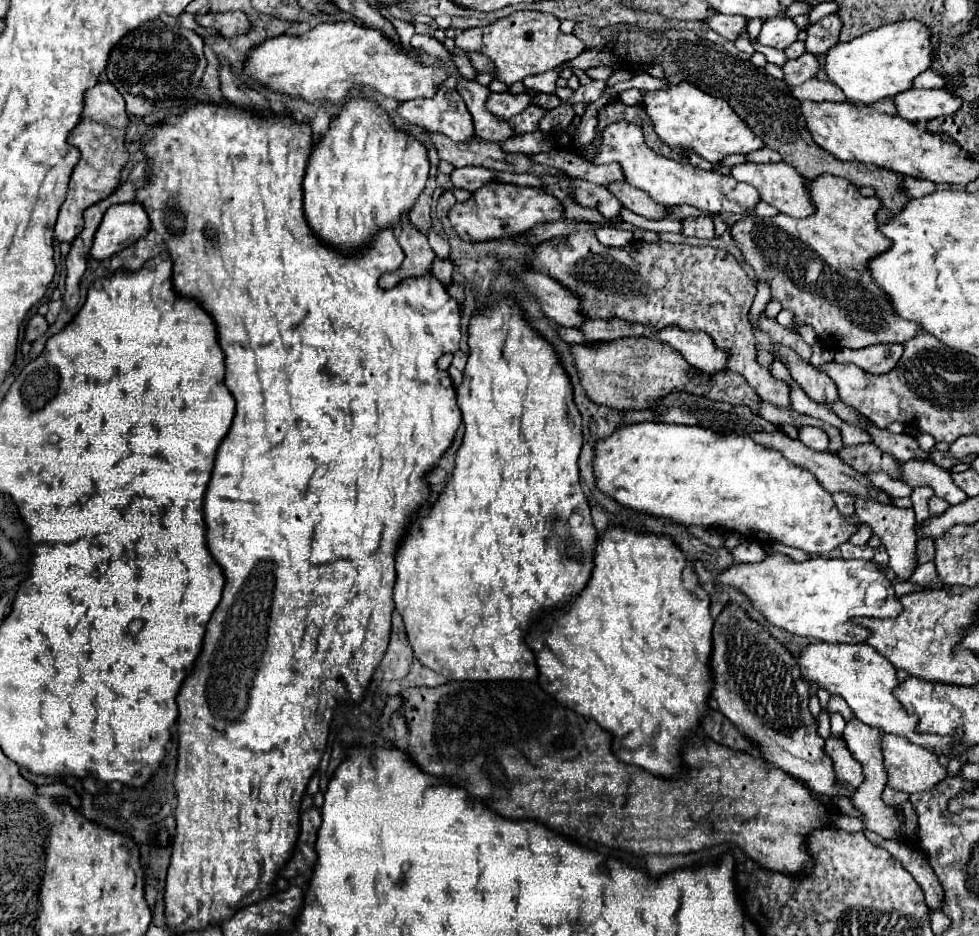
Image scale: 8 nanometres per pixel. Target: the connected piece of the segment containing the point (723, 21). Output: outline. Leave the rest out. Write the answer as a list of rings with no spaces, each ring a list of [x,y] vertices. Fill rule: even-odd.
[[[715,13],[715,15],[711,15],[705,21],[705,25],[709,29],[713,29],[715,33],[719,33],[721,37],[725,37],[729,41],[735,41],[747,29],[747,19],[739,17],[739,15],[721,15],[721,13]]]

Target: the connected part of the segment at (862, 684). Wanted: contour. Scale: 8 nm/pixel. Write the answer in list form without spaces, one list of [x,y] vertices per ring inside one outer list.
[[[811,643],[807,645],[801,655],[797,657],[801,671],[807,681],[815,683],[819,689],[827,689],[831,695],[841,695],[857,719],[871,727],[879,727],[885,733],[901,735],[909,739],[911,743],[917,743],[919,747],[939,755],[947,757],[961,737],[961,731],[953,731],[949,735],[929,735],[929,733],[917,733],[917,717],[907,715],[905,707],[895,699],[893,689],[899,687],[899,679],[895,675],[895,667],[871,645],[859,643],[859,645],[831,645],[831,643]]]

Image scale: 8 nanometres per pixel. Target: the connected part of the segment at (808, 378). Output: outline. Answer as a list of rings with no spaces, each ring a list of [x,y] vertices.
[[[771,341],[771,353],[777,361],[781,361],[791,377],[799,383],[799,387],[809,395],[809,399],[817,401],[817,403],[833,403],[837,401],[837,387],[835,383],[821,371],[817,371],[811,363],[803,361],[791,347],[781,345]]]

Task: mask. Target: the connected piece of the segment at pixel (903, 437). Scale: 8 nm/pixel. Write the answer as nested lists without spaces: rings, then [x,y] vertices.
[[[869,425],[867,431],[869,431],[869,435],[873,437],[873,443],[875,443],[881,451],[893,455],[893,457],[895,457],[897,461],[901,461],[901,463],[905,463],[905,461],[909,461],[909,459],[931,461],[931,457],[929,457],[931,453],[929,453],[929,451],[923,451],[913,435],[907,435],[907,433],[893,435],[893,433],[889,433],[887,429],[879,429],[879,427],[875,427],[875,425]]]

